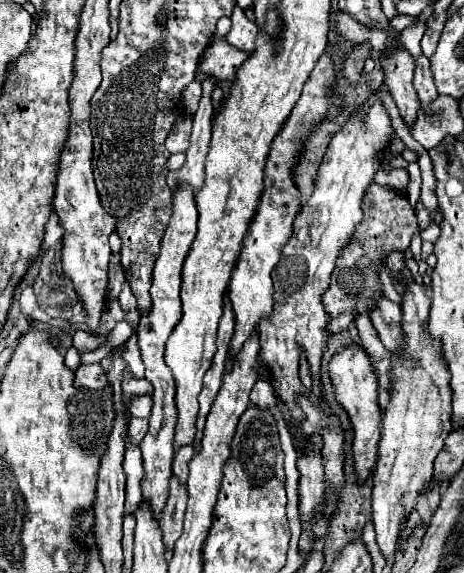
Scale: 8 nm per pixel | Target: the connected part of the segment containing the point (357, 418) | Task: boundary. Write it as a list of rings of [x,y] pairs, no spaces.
[[[363,347],[339,349],[329,363],[329,375],[335,389],[335,401],[347,411],[353,427],[353,445],[351,445],[353,469],[357,475],[357,483],[363,483],[371,475],[373,465],[377,461],[377,443],[381,437],[379,431],[381,409],[377,405],[377,375]]]

